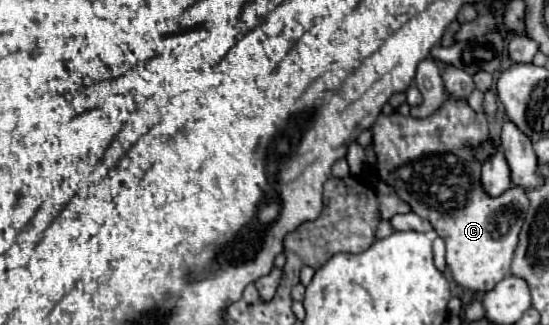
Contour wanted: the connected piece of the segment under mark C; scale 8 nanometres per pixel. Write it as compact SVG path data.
M447 99L433 115L425 119L403 117L399 113L379 115L373 131L373 147L379 157L375 171L381 181L393 185L397 195L407 201L417 215L431 221L437 235L447 245L447 267L457 285L467 287L471 291L491 291L501 279L509 277L511 259L515 253L515 245L519 239L519 229L523 225L523 217L527 213L527 193L525 189L511 187L499 197L487 197L481 187L481 163L475 161L471 149L465 143L477 145L489 139L487 119L483 113L475 113L465 99Z

